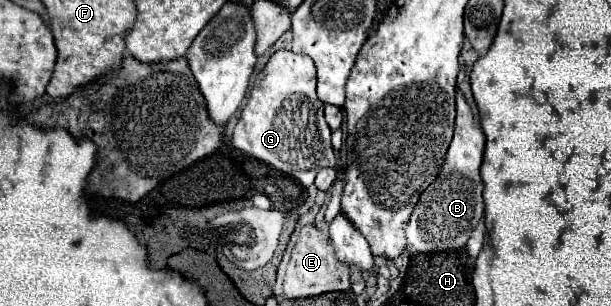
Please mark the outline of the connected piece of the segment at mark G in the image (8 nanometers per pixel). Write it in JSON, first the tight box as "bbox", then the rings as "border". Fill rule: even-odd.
{"bbox":[233,49,345,223],"border":[[[279,49],[271,55],[265,69],[257,75],[251,97],[241,111],[233,131],[233,147],[267,163],[297,179],[303,187],[313,185],[319,169],[331,167],[339,171],[328,203],[325,220],[331,223],[340,211],[345,171],[337,165],[331,149],[331,129],[323,117],[323,103],[315,93],[315,63],[307,55]],[[301,137],[301,139],[299,139]]]}

